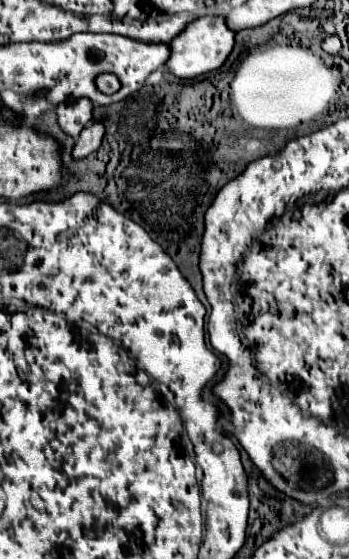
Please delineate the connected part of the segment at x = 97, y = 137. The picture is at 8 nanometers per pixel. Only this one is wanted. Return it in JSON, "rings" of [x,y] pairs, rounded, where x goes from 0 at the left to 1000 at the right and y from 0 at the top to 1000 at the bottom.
{"rings":[[[252,224],[229,238],[212,267],[206,267],[206,284],[246,284],[258,274],[269,274],[298,245],[298,224]]]}

